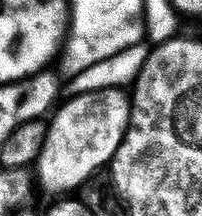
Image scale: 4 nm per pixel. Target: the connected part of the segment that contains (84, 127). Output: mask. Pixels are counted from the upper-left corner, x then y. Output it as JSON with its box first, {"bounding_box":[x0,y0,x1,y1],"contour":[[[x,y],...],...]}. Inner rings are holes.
{"bounding_box":[36,89,131,196],"contour":[[[125,89],[94,91],[63,101],[62,111],[60,106],[53,115],[54,123],[49,123],[44,148],[36,163],[41,189],[43,186],[48,193],[58,194],[54,196],[70,196],[73,190],[81,191],[82,185],[97,175],[94,174],[97,170],[105,171],[130,129],[131,105],[131,95]]]}

